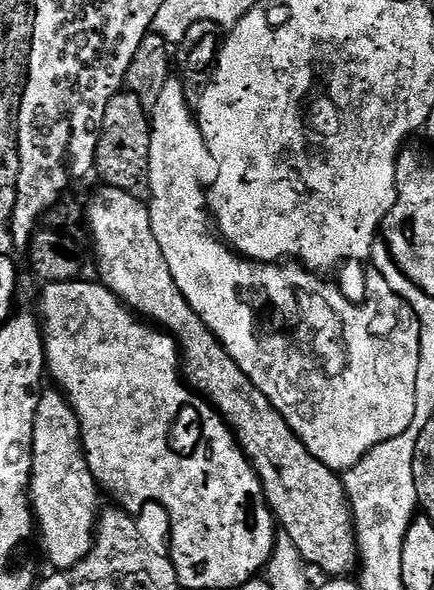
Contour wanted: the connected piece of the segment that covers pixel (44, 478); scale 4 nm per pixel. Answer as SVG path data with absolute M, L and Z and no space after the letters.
M46 390L41 395L39 405L35 409L33 468L29 471L29 498L46 559L54 566L52 567L54 570L69 571L91 552L99 511L96 499L99 488L93 482L93 474L85 460L85 451L81 448L81 426L77 420L77 414L74 413L73 406L60 390L52 390L49 392Z

